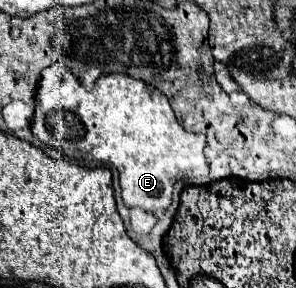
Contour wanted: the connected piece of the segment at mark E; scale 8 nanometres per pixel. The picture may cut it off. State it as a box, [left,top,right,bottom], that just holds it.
[32,63,208,231]

